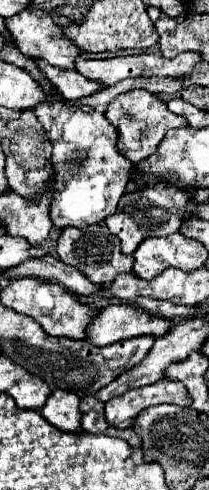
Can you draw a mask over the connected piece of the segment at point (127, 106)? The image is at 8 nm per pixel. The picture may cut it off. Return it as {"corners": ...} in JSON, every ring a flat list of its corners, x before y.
{"corners":[[127,91,127,93,117,95,109,103,105,117,117,129,117,149,131,163,139,163,141,159,147,159,149,155,153,155,169,129,187,127,185,117,177,117,175,113,169,113,167,105,149,91]]}

